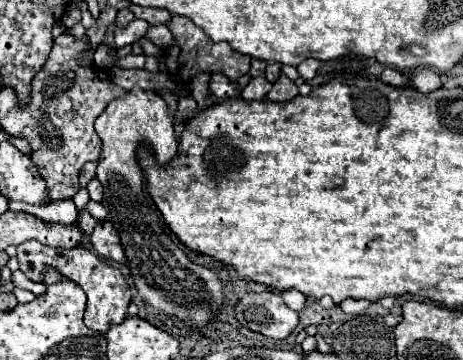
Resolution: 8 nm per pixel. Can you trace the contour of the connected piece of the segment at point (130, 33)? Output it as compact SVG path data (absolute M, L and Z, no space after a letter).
M136 19L136 23L128 23L126 27L114 25L114 43L116 49L124 47L124 45L132 45L136 43L140 37L144 37L148 31L148 23L144 23L142 19Z

